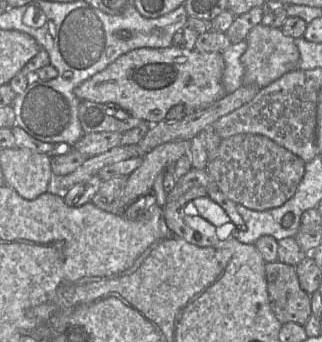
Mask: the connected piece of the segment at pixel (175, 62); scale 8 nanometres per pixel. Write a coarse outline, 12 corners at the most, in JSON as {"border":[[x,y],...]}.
{"border":[[138,48],[74,89],[154,125],[225,95],[220,52]]}

